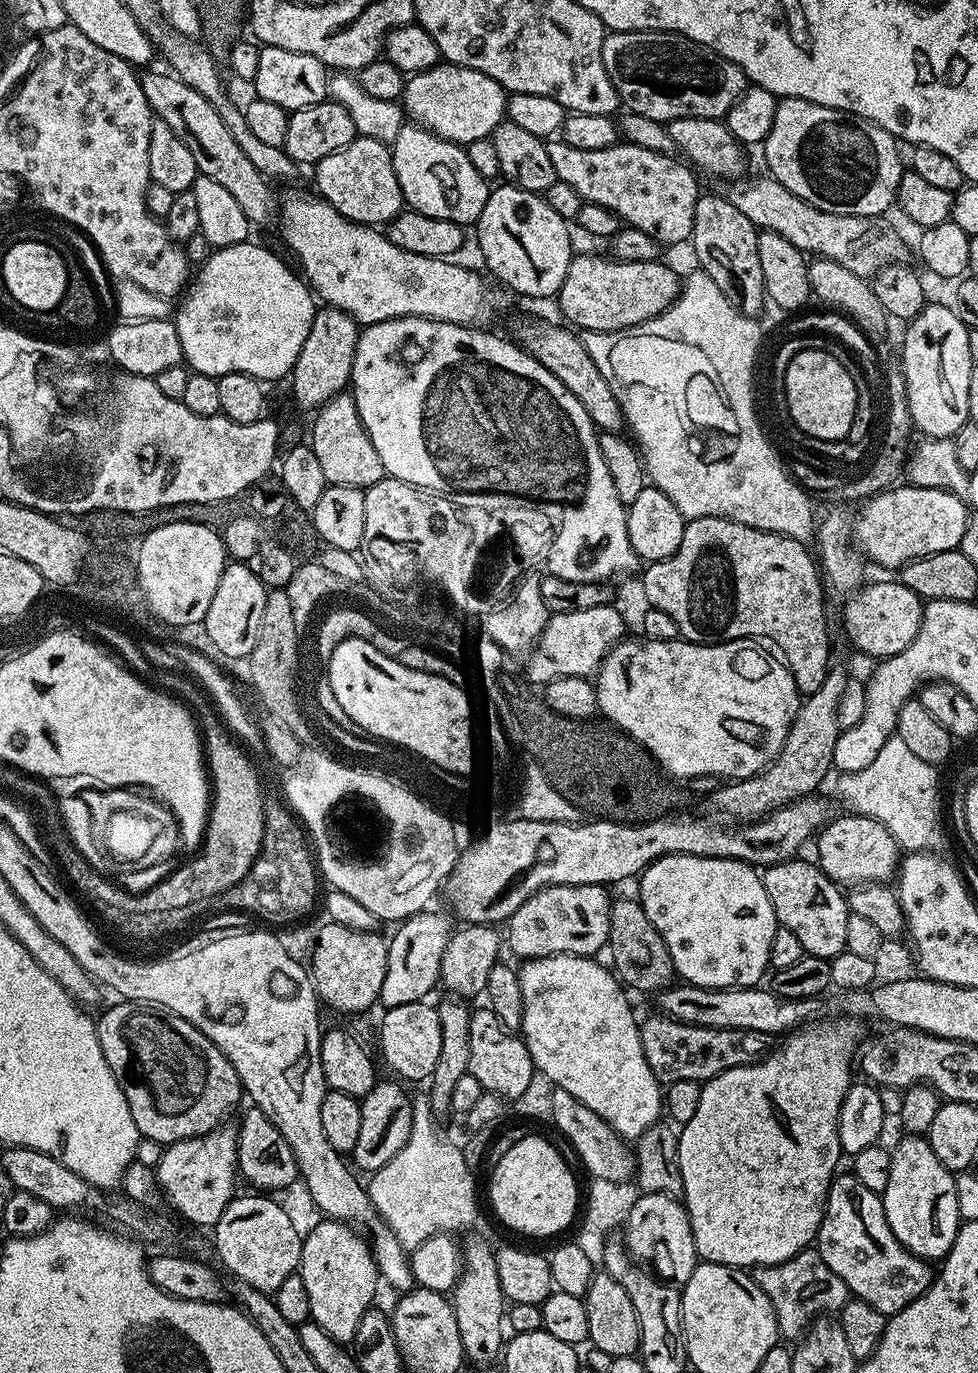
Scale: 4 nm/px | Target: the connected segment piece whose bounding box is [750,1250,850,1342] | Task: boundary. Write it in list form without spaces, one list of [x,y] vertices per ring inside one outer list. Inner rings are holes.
[[[815,1250],[794,1254],[794,1258],[781,1264],[751,1269],[750,1275],[752,1281],[764,1291],[766,1298],[770,1298],[780,1336],[785,1341],[792,1340],[788,1342],[799,1341],[821,1314],[839,1313],[840,1307],[850,1298],[846,1282],[842,1282],[842,1278],[838,1278],[838,1274],[834,1274],[826,1262],[822,1262],[820,1253]]]

